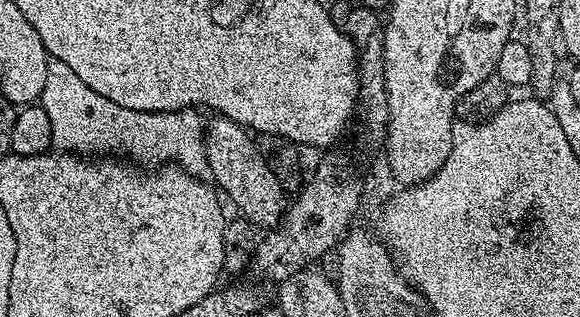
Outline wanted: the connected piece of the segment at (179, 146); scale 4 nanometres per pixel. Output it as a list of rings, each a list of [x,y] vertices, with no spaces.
[[[51,59],[47,63],[47,78],[45,79],[45,87],[49,87],[49,83],[59,89],[77,89],[79,95],[85,95],[85,99],[71,95],[71,91],[63,91],[61,99],[65,103],[69,101],[79,101],[79,105],[63,105],[59,101],[51,101],[51,91],[43,91],[41,104],[45,115],[49,115],[49,123],[55,130],[52,146],[56,150],[73,153],[76,155],[122,155],[124,158],[130,159],[132,162],[138,163],[143,167],[158,167],[164,163],[174,163],[180,169],[184,169],[186,173],[192,173],[193,176],[200,179],[208,176],[207,160],[205,159],[205,143],[203,142],[203,130],[205,128],[204,118],[199,118],[194,108],[188,107],[185,109],[178,109],[177,111],[169,111],[168,113],[146,113],[145,111],[135,111],[133,109],[126,109],[118,106],[113,113],[91,113],[91,97],[87,99],[87,87],[85,83],[81,83],[81,79],[70,69],[66,63]]]

